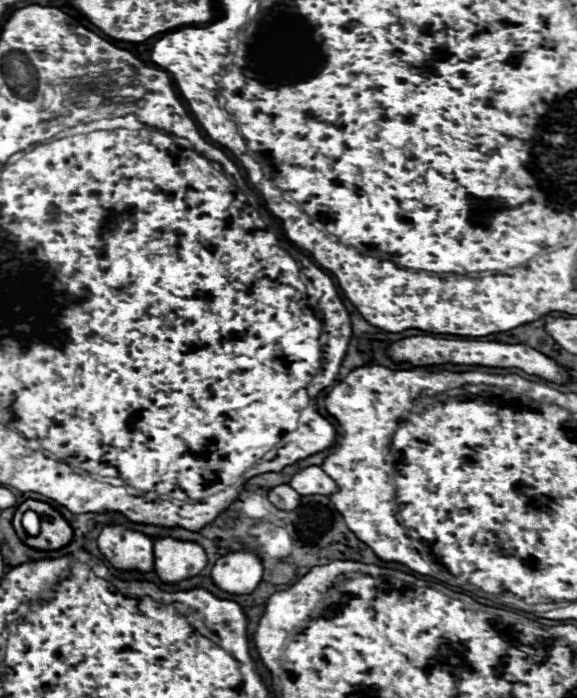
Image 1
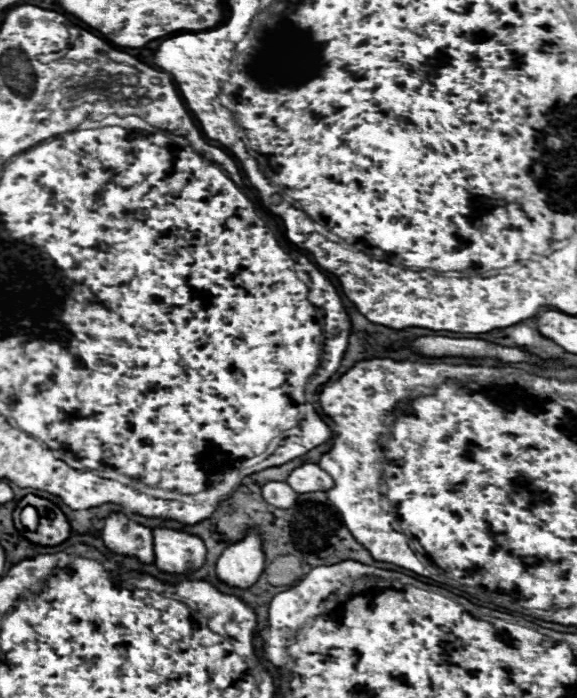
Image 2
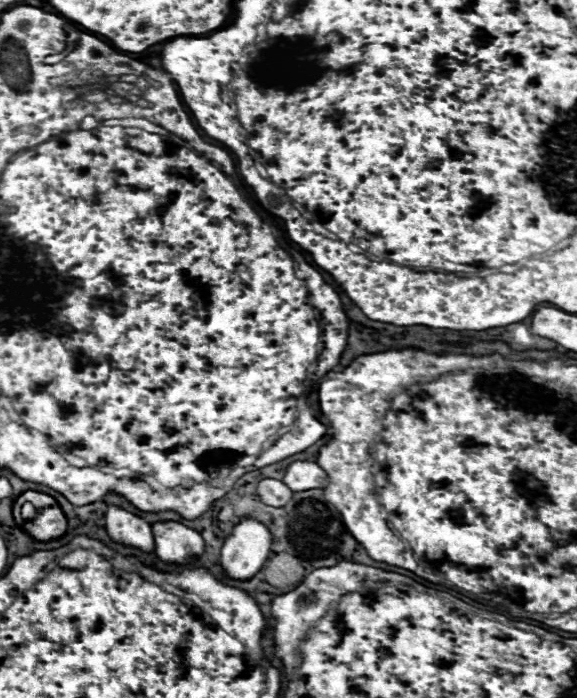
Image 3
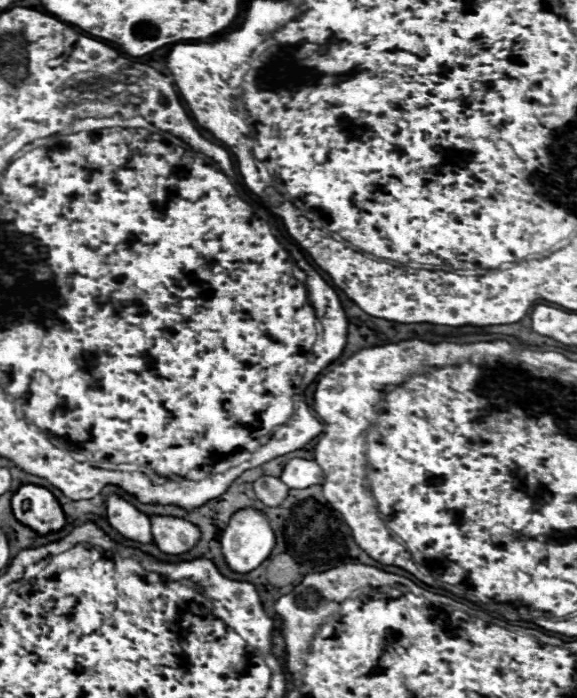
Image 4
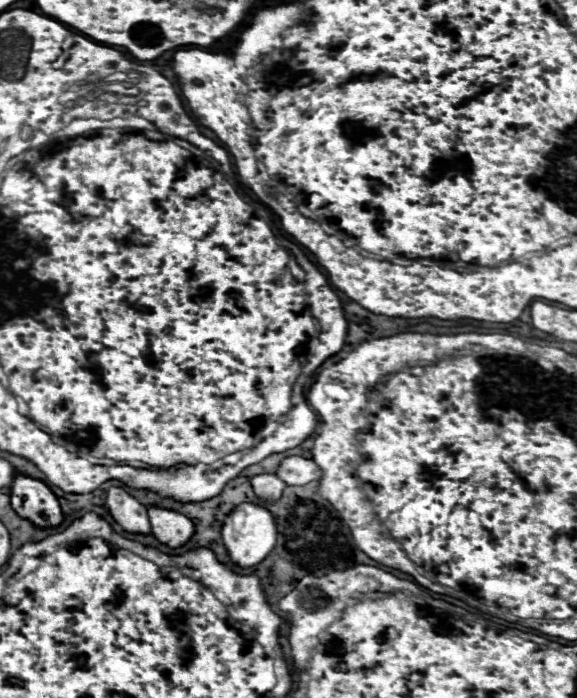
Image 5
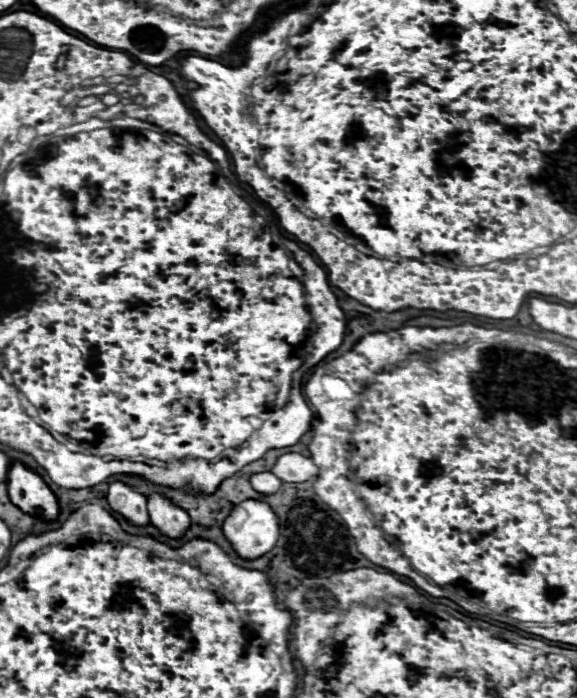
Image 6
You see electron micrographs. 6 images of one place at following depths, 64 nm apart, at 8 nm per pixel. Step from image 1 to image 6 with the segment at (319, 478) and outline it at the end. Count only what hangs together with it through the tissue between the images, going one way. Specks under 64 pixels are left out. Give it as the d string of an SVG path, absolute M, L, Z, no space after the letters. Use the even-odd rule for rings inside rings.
M288 452L278 458L278 462L272 466L272 472L282 482L306 482L318 474L318 468L310 458L304 458L298 452Z

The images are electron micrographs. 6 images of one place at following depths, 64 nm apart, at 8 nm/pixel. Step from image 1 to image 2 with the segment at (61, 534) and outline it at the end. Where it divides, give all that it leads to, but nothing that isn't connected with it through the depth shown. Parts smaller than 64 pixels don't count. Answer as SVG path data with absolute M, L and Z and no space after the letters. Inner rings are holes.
M26 494L14 508L14 524L18 528L18 532L22 532L22 536L26 536L26 540L34 540L34 544L44 544L44 546L54 546L64 542L70 536L70 524L66 520L66 516L62 514L62 510L46 500L46 498L38 498L34 494ZM30 504L38 510L40 522L38 528L34 532L30 532L26 526L22 526L20 522L20 510Z

